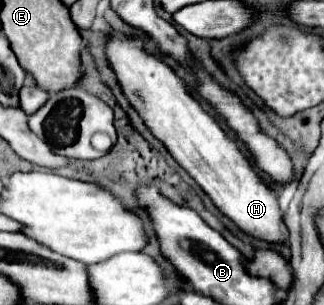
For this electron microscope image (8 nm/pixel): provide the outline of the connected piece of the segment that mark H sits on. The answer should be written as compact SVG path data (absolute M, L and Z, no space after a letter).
M113 35L105 45L105 57L123 95L153 137L167 147L173 159L209 195L213 205L243 233L267 243L287 243L287 233L283 231L285 219L277 195L259 177L253 157L243 153L239 141L201 107L201 103L187 91L185 81L161 57L149 55L141 37Z

